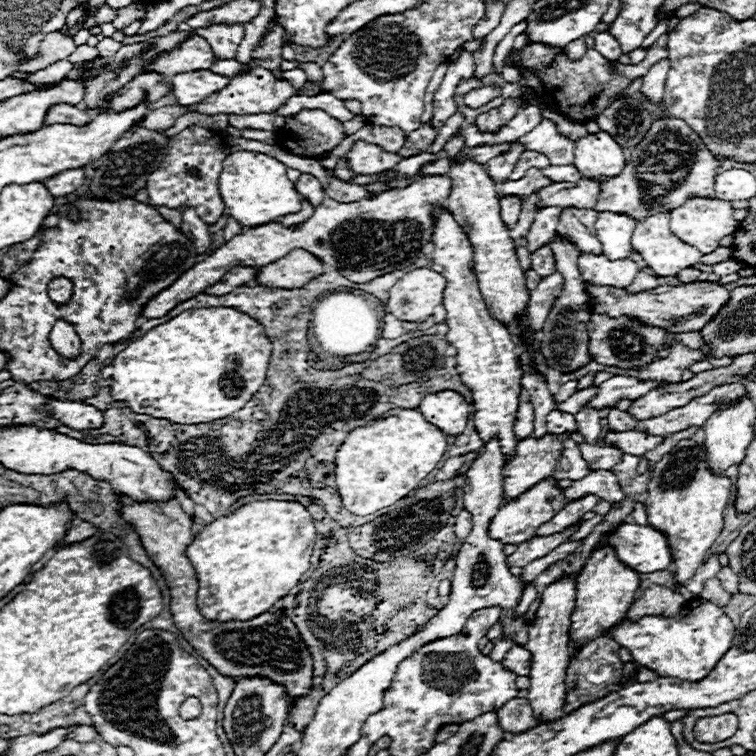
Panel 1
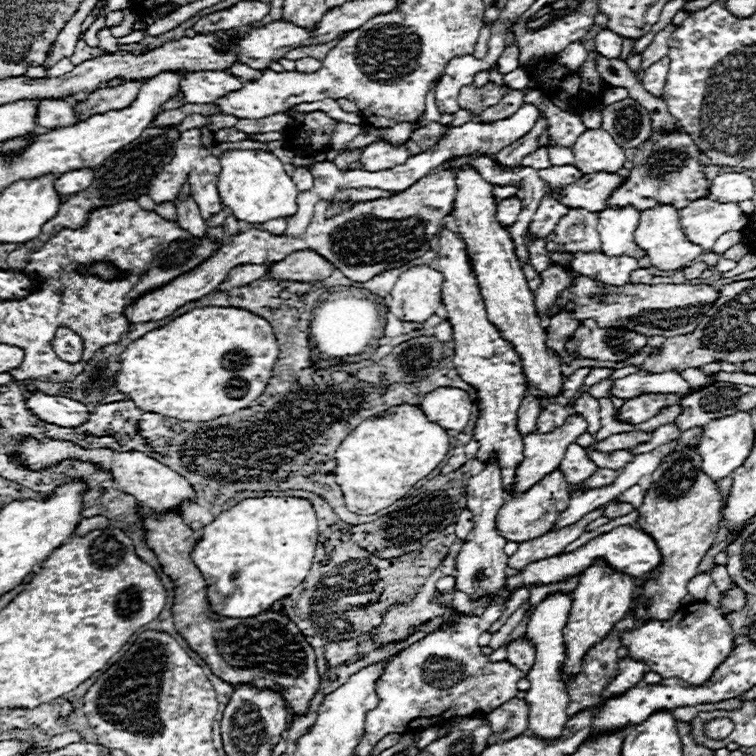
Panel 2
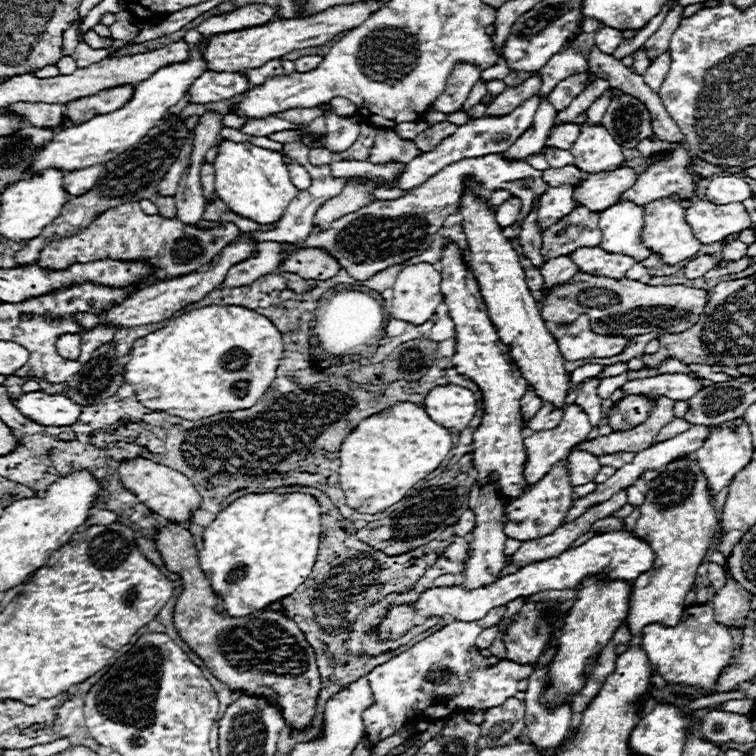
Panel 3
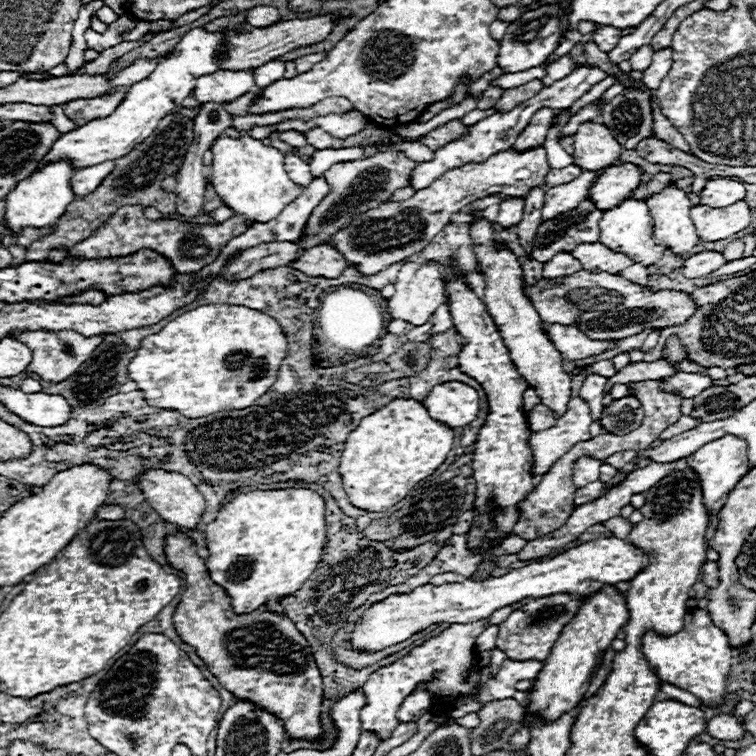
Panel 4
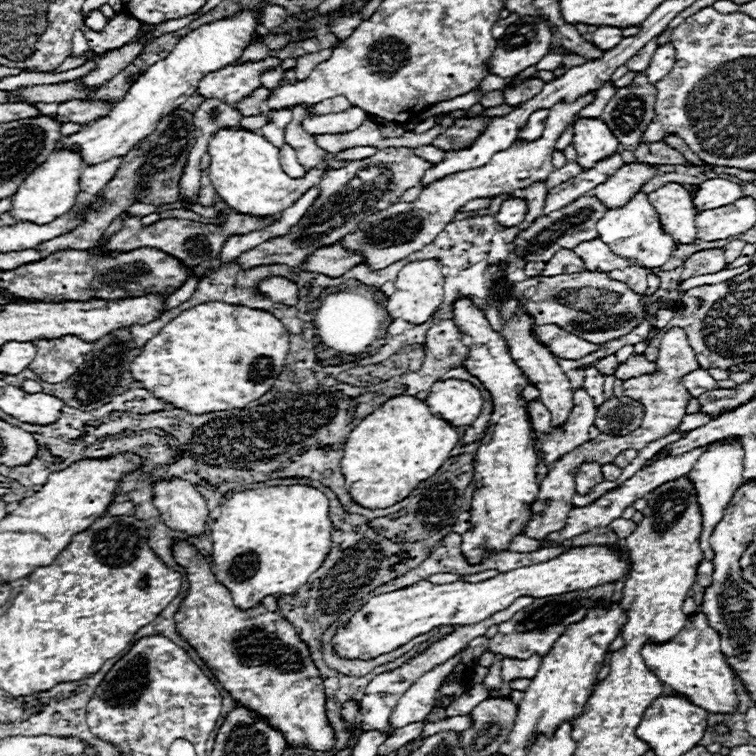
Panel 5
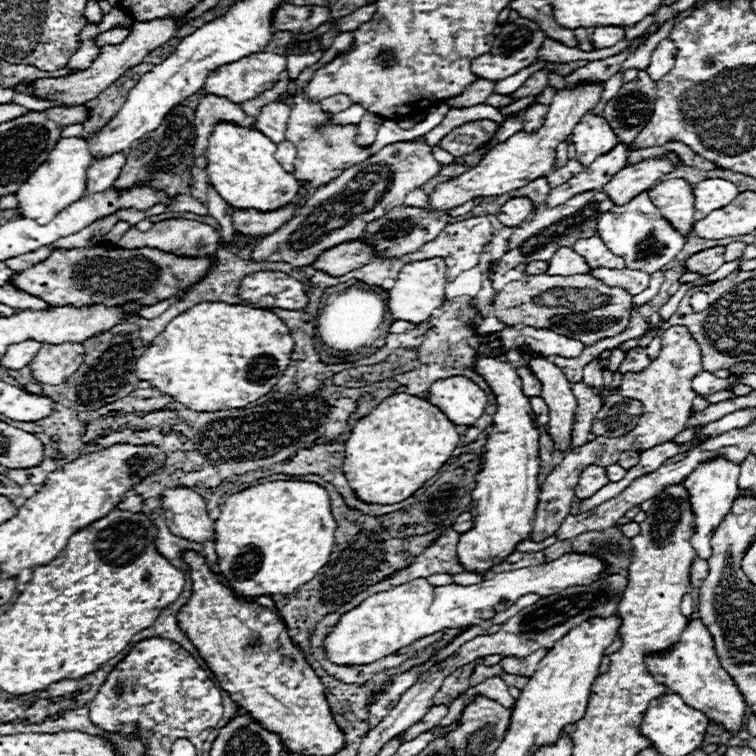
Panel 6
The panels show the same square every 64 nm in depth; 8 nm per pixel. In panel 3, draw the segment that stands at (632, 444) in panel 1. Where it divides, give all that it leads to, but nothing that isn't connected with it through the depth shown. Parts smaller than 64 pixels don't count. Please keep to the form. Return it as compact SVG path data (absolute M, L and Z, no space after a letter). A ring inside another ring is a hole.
M676 418L676 420L672 420L670 424L666 424L666 426L664 426L664 428L656 434L654 442L660 442L660 440L670 440L670 438L678 436L682 430L688 430L688 428L690 428L690 424L686 424L686 420Z

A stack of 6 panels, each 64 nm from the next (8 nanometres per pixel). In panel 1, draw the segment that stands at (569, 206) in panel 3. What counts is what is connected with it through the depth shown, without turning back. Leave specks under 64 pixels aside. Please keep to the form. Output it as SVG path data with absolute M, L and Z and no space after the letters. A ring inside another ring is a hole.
M554 206L554 208L546 208L536 214L536 218L530 226L530 232L528 232L528 250L530 252L536 252L538 248L552 242L552 238L556 236L560 212L562 212L562 208Z

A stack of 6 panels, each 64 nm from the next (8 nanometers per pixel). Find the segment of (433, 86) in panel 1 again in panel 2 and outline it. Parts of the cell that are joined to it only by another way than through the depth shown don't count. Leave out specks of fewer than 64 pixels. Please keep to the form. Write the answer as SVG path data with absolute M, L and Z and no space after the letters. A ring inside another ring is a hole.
M432 88L427 96L426 96L426 110L424 110L424 114L422 114L422 118L420 118L420 126L424 126L424 124L430 124L430 122L440 122L440 124L448 124L452 120L452 116L448 116L448 114L440 114L438 110L436 110L436 102L435 102L435 91Z

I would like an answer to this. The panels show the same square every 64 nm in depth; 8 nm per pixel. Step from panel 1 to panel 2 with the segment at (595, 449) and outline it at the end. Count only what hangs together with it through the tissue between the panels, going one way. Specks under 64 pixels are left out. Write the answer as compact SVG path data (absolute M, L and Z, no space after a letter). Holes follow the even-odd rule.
M586 448L588 458L600 466L600 468L610 468L610 470L620 470L624 464L628 464L634 456L628 450L614 450L614 452L600 452L594 448Z

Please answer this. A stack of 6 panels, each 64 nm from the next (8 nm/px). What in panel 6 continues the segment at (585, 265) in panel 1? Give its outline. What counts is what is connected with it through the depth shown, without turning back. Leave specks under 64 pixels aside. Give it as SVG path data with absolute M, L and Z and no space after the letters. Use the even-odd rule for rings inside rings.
M592 236L592 238L582 238L578 240L574 246L572 246L578 254L582 254L582 258L586 258L588 266L594 270L594 268L626 268L626 262L624 258L612 254L606 244L598 238L598 236Z

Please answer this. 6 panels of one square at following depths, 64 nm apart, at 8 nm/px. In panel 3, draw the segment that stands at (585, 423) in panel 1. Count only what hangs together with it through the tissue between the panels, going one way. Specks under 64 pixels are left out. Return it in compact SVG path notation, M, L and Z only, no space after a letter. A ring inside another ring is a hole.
M586 380L578 392L578 398L576 398L576 404L588 414L590 418L590 424L592 428L600 426L600 420L602 420L602 414L600 414L600 398L596 394L596 386L598 386L600 380Z

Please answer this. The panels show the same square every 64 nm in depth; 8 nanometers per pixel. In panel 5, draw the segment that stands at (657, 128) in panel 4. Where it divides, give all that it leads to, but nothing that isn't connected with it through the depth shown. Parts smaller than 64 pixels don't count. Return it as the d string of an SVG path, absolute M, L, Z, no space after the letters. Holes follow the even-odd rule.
M666 134L666 136L664 136L664 142L666 142L668 146L672 146L672 148L676 148L678 152L682 152L682 154L686 156L686 160L690 160L690 162L694 162L694 164L704 164L698 156L692 154L692 150L686 146L686 142L684 142L678 134Z

